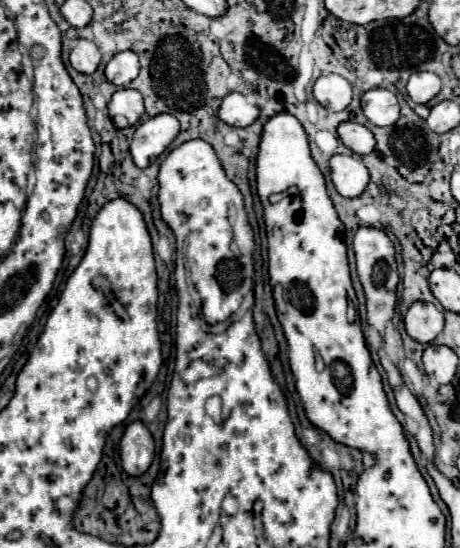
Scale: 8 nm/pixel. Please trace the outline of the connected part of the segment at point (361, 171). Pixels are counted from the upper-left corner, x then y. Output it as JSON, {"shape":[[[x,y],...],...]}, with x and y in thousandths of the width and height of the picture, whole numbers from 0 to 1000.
{"shape":[[[726,281],[717,288],[717,328],[752,361],[774,361],[800,339],[800,310],[761,281]]]}

